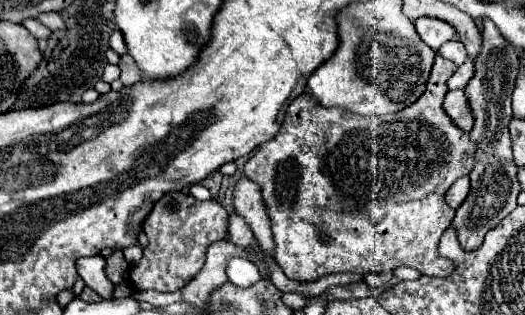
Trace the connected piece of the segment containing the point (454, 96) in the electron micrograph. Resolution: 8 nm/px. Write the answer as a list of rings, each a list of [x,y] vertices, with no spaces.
[[[465,89],[449,91],[447,97],[445,97],[445,103],[443,103],[443,109],[447,111],[447,115],[449,115],[463,131],[471,131],[475,119],[473,119],[471,107],[469,107],[469,99],[467,99],[467,95],[465,95]]]

